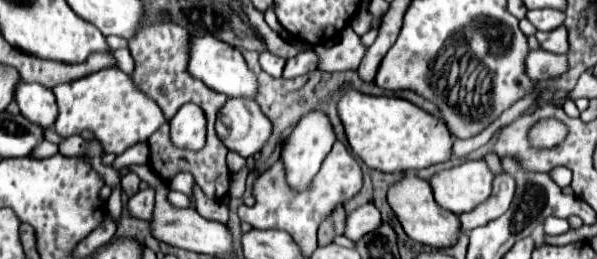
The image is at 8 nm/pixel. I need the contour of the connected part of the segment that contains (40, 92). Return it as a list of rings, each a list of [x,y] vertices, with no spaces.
[[[18,84],[16,102],[20,106],[22,116],[26,116],[32,124],[38,124],[42,128],[50,128],[58,118],[58,106],[52,90],[40,84]]]

